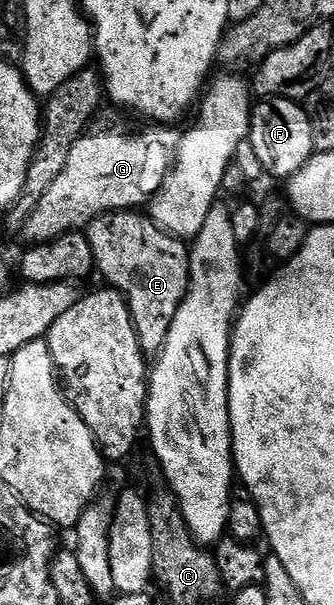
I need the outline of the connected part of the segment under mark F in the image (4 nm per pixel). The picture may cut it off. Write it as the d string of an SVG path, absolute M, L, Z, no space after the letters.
M265 98L257 102L252 109L252 130L250 138L258 161L262 161L269 176L277 175L281 181L287 181L297 175L312 160L316 151L314 137L316 128L313 116L303 111L299 102L290 99Z

